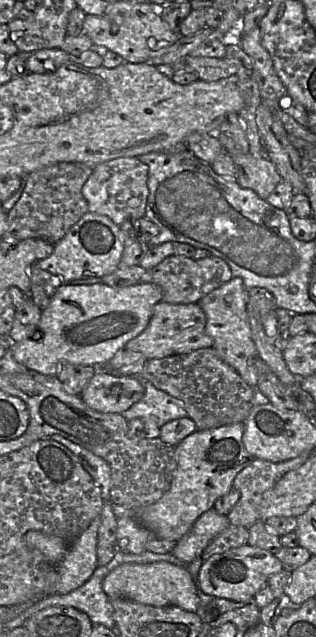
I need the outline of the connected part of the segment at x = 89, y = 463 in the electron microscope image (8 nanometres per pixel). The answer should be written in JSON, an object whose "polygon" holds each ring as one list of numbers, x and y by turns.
{"polygon":[[52,434,50,439,59,442,76,455,85,470,92,476,96,486,100,489,105,502,110,501,111,467,101,457,90,450,64,438,59,434]]}

